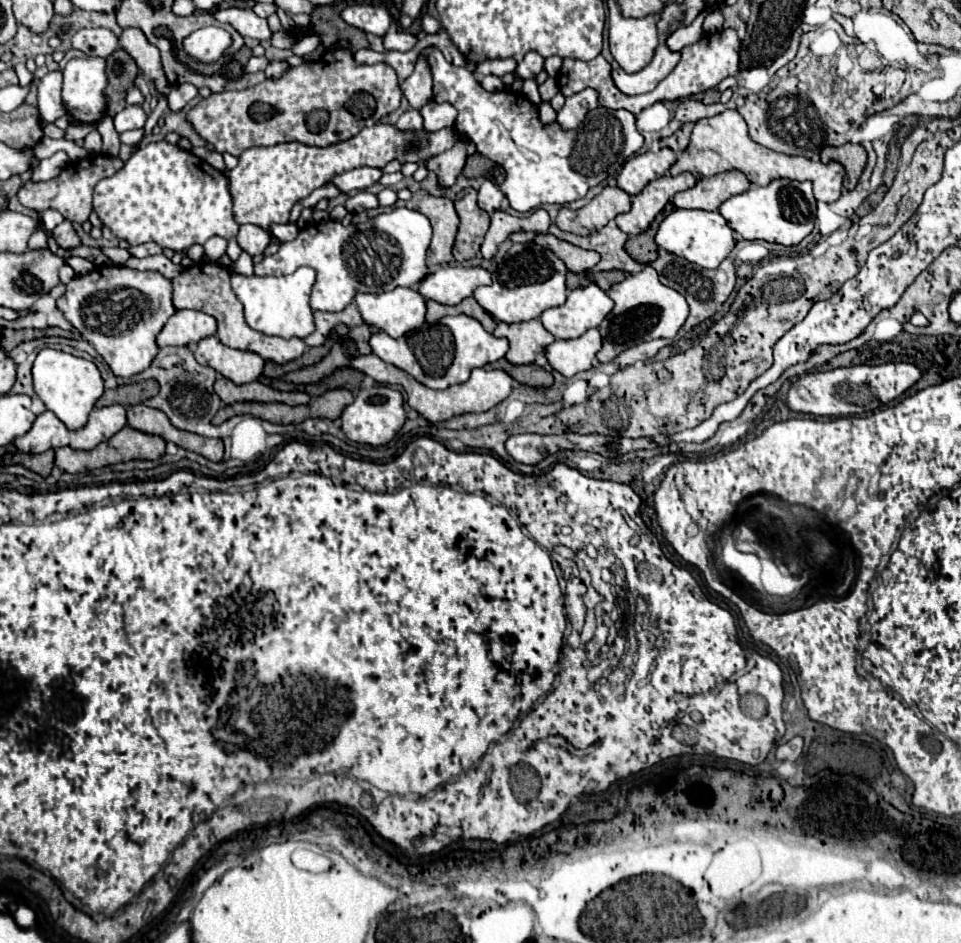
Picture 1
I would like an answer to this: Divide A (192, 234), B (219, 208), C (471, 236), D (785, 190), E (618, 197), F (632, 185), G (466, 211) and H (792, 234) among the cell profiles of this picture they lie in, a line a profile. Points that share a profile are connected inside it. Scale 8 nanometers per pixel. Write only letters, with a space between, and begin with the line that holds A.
A B
C G
D H
E
F

